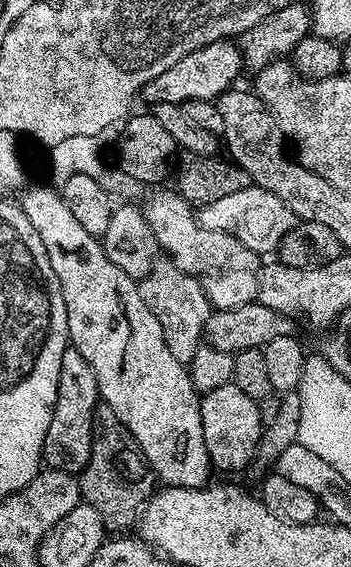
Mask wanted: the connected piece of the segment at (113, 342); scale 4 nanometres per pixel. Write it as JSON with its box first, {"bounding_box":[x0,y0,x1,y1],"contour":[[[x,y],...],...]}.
{"bounding_box":[17,185,213,488],"contour":[[[47,185],[24,188],[21,193],[23,198],[18,198],[17,204],[29,223],[33,223],[33,231],[41,235],[49,267],[53,267],[53,275],[57,275],[57,283],[61,283],[70,348],[81,351],[85,363],[93,367],[102,404],[113,407],[113,415],[117,415],[129,435],[133,435],[156,478],[164,486],[204,488],[209,481],[207,476],[213,473],[213,466],[205,447],[205,431],[201,431],[201,394],[193,387],[188,366],[170,353],[161,331],[161,323],[157,323],[157,315],[145,307],[137,282],[110,261],[100,238],[89,235],[89,231],[77,223],[73,211],[65,207],[62,192]]]}

